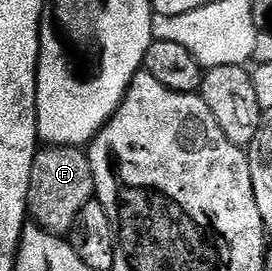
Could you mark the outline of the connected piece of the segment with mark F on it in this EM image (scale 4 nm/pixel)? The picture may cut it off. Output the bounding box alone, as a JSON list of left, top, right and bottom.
[28,145,95,236]

